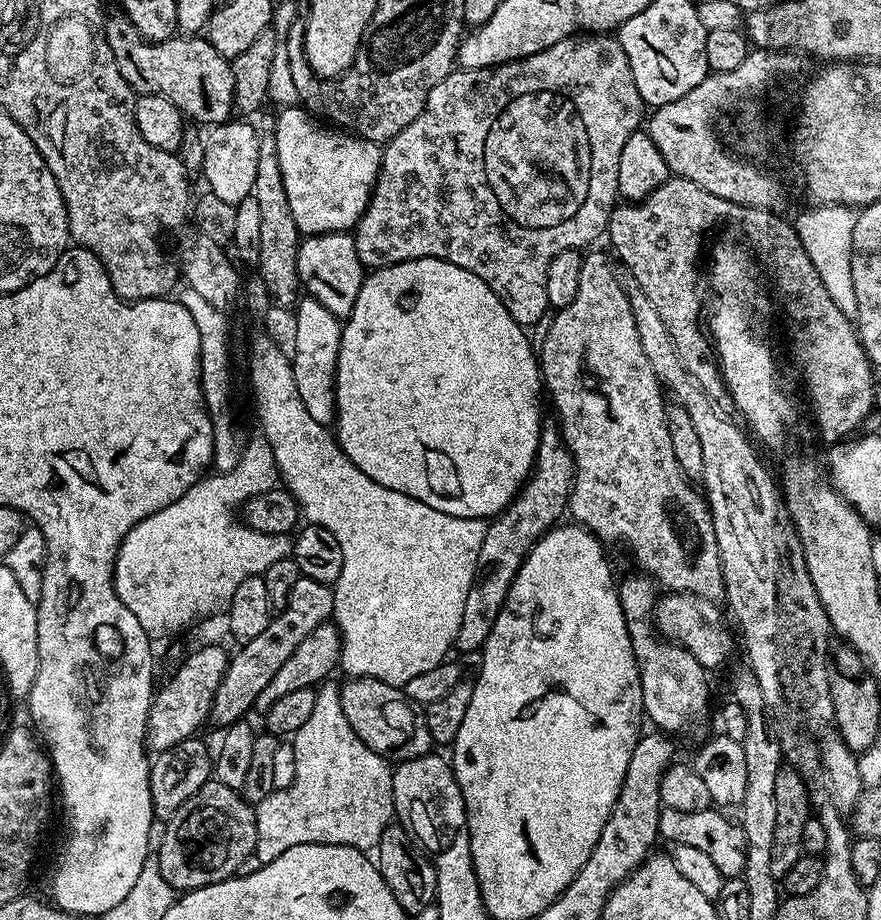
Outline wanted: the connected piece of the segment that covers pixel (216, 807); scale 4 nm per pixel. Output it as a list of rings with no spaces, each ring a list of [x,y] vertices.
[[[215,778],[207,780],[202,790],[186,798],[163,828],[160,853],[157,856],[155,853],[154,864],[156,860],[159,879],[180,894],[232,879],[242,862],[256,851],[255,807],[237,789],[222,786]]]

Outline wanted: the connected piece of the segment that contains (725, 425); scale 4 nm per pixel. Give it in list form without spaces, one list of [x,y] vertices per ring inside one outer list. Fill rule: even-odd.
[[[635,282],[625,283],[624,292],[628,296],[630,310],[634,312],[634,326],[638,328],[638,339],[642,342],[642,351],[646,353],[646,358],[650,362],[650,370],[654,370],[661,389],[675,403],[680,404],[682,410],[686,410],[686,414],[690,414],[690,423],[694,425],[702,445],[704,467],[702,488],[705,488],[703,491],[706,493],[708,509],[712,512],[720,569],[724,575],[724,596],[732,607],[737,622],[740,623],[741,634],[744,635],[744,648],[748,651],[747,667],[754,674],[754,678],[758,678],[758,687],[762,690],[764,699],[764,710],[774,725],[775,735],[780,738],[787,763],[802,777],[810,778],[815,772],[819,773],[821,767],[817,741],[811,740],[808,736],[819,737],[833,723],[828,681],[830,629],[826,610],[822,610],[822,602],[818,602],[814,582],[810,582],[810,574],[806,570],[804,551],[796,527],[788,517],[788,510],[777,481],[776,484],[772,481],[771,474],[756,457],[756,452],[752,449],[753,441],[746,434],[744,437],[743,432],[716,409],[717,401],[704,391],[704,387],[696,380],[696,375],[684,363],[684,357],[670,338],[670,330],[666,330],[666,322],[662,322],[654,302],[646,298],[644,291]]]

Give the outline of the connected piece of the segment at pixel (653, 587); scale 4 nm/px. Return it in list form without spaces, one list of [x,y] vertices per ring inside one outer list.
[[[635,574],[619,581],[620,605],[628,636],[632,639],[632,652],[640,670],[642,702],[647,723],[665,734],[696,732],[708,716],[709,673],[681,644],[661,638],[654,623],[658,588],[651,576]]]

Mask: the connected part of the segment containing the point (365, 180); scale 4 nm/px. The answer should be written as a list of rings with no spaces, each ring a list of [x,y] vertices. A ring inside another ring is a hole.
[[[284,106],[279,112],[280,116],[275,117],[278,166],[282,166],[286,202],[290,202],[290,214],[294,214],[298,230],[304,236],[321,236],[324,232],[348,232],[355,229],[372,197],[372,187],[380,173],[381,145],[375,140],[365,140],[347,131],[325,126],[300,106]]]

